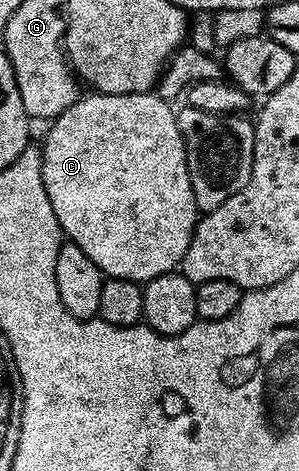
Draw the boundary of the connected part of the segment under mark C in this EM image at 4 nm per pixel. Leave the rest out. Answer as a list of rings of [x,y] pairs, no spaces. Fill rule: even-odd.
[[[154,93],[140,95],[87,94],[83,94],[63,115],[59,115],[49,124],[50,132],[46,135],[46,143],[41,144],[44,189],[48,189],[48,201],[52,201],[52,209],[60,221],[63,236],[69,242],[80,245],[80,249],[84,249],[84,253],[88,253],[88,257],[92,257],[92,261],[96,261],[103,276],[111,279],[127,279],[133,283],[145,285],[152,277],[160,277],[164,273],[175,270],[181,264],[184,253],[192,241],[194,226],[198,224],[200,218],[200,212],[192,193],[192,181],[188,177],[186,150],[184,141],[180,137],[176,111],[167,100],[159,99]]]

